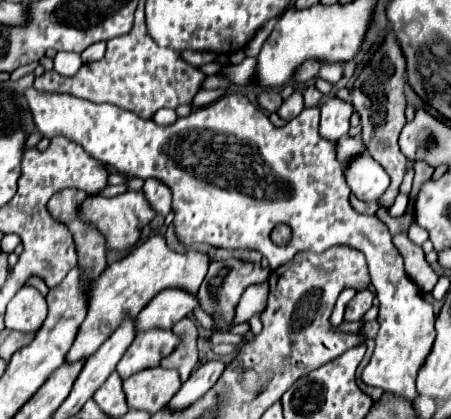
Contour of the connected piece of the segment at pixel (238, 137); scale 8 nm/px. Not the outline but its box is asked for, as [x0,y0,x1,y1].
[26,88,434,400]

